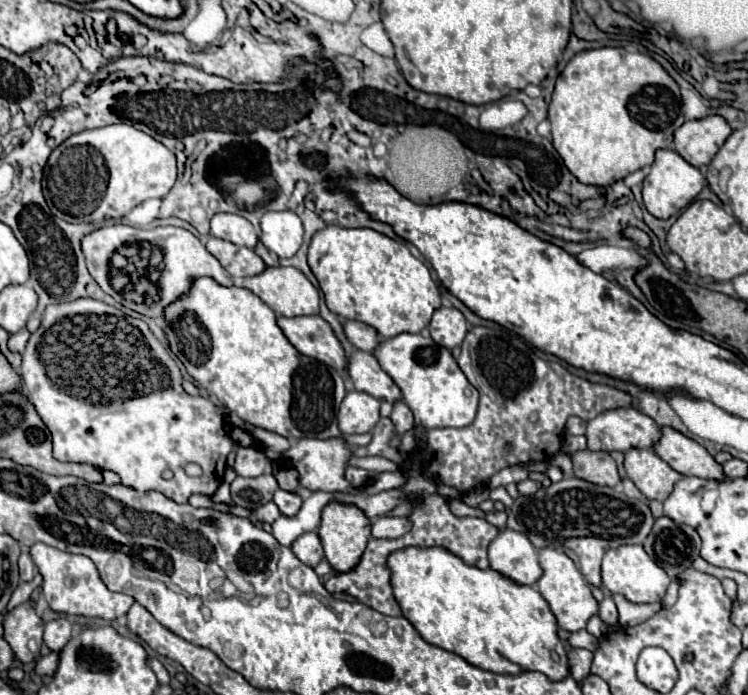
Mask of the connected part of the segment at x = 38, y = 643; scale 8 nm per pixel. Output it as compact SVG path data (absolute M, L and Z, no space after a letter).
M22 603L4 615L4 639L10 643L16 659L22 663L36 661L42 647L44 621L32 603Z

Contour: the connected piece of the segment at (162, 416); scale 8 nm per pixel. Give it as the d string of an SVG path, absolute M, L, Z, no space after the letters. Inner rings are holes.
M78 299L78 301L70 301L70 303L62 303L62 305L48 305L44 315L42 315L42 323L40 327L30 335L26 351L22 353L22 367L20 367L20 375L24 381L24 387L28 391L28 399L32 401L32 405L36 407L38 415L42 417L44 425L50 429L52 433L52 441L54 441L54 457L58 461L74 461L74 463L90 463L98 469L110 469L114 473L118 473L120 481L128 487L134 487L136 491L160 491L166 497L170 497L176 503L186 503L188 497L192 493L202 493L202 495L214 495L214 491L218 489L218 485L222 483L224 477L224 469L226 469L226 455L232 451L234 441L232 437L224 431L224 423L228 417L228 409L218 403L216 399L202 399L202 397L192 397L182 389L182 375L180 369L176 369L176 361L170 357L168 349L152 335L152 331L148 329L148 325L142 319L134 319L130 315L124 315L120 309L110 307L102 301L96 299ZM116 345L124 345L124 349L120 351ZM188 463L196 463L202 467L202 475L200 477L188 477L184 467ZM170 469L174 471L172 479L162 479L162 473Z

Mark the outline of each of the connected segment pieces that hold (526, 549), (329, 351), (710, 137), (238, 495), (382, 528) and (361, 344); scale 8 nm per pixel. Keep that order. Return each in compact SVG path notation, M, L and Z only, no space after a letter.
M504 529L488 545L490 567L520 585L534 585L542 577L538 549L524 533Z
M278 317L278 325L282 327L288 341L306 357L318 359L338 371L346 365L346 355L342 343L334 335L332 327L320 317Z
M708 115L696 121L684 121L674 133L674 145L690 165L702 167L712 161L730 133L732 129L724 117Z
M260 475L254 479L244 479L244 477L236 477L230 483L230 491L232 491L232 501L238 507L260 507L268 501L272 501L274 491L278 489L278 481L274 475Z
M378 517L372 523L372 535L378 539L384 539L384 537L396 539L396 537L402 537L404 533L408 533L410 529L412 529L412 525L410 525L408 517Z
M346 321L344 323L344 333L352 341L352 345L362 349L362 351L372 353L380 345L378 331L370 325L362 323L362 321Z

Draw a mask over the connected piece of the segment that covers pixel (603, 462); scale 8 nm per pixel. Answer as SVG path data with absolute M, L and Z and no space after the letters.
M576 451L572 453L572 463L574 475L584 481L608 487L616 487L620 483L616 463L608 451Z

